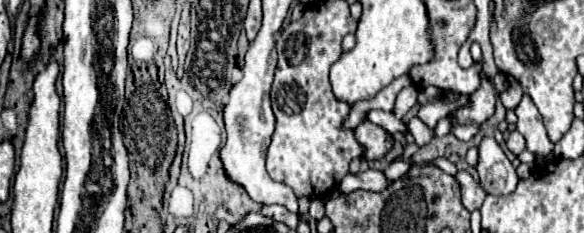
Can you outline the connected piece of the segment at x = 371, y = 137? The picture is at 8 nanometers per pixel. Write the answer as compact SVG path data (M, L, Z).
M362 121L356 129L354 129L358 141L364 145L364 159L380 159L386 155L386 151L392 147L392 139L388 137L388 133L378 127L378 125L372 125L370 121Z

